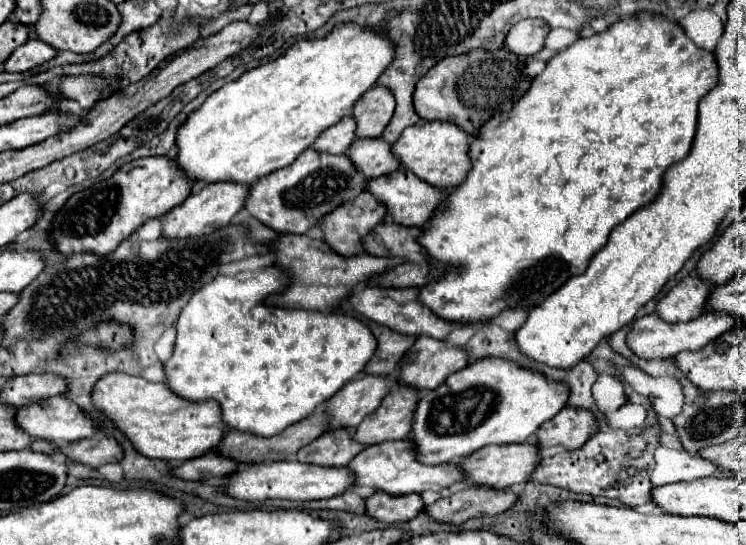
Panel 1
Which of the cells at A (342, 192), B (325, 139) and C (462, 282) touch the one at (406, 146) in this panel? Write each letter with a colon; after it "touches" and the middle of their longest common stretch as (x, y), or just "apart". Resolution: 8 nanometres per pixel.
A: apart
B: apart
C: touches (470, 166)

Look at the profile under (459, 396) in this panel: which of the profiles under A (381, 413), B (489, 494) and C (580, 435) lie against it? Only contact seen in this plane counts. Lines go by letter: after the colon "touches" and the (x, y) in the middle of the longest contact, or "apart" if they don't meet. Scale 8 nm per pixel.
A: touches (412, 415)
B: apart
C: touches (548, 420)

